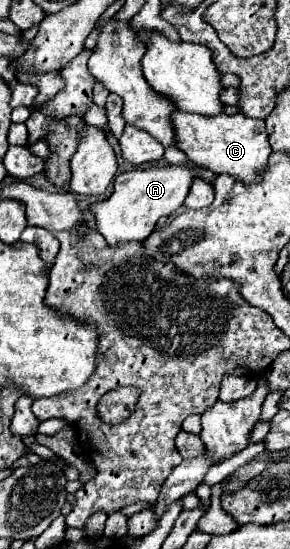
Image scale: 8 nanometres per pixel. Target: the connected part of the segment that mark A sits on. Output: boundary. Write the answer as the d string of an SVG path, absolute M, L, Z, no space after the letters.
M179 164L179 166L163 166L163 168L159 168L159 166L153 166L153 168L135 168L135 170L129 170L129 172L119 174L117 176L117 182L115 182L113 194L107 200L95 202L91 206L91 212L97 218L99 232L105 236L105 240L107 240L109 246L117 246L119 242L133 242L133 240L135 242L143 242L143 240L147 240L149 234L155 230L157 220L161 216L173 214L183 204L185 196L189 194L189 188L191 188L193 180L197 180L197 178L201 178L205 182L213 182L217 178L217 174L213 170L209 170L205 166L197 166L197 164L193 164L193 166Z

